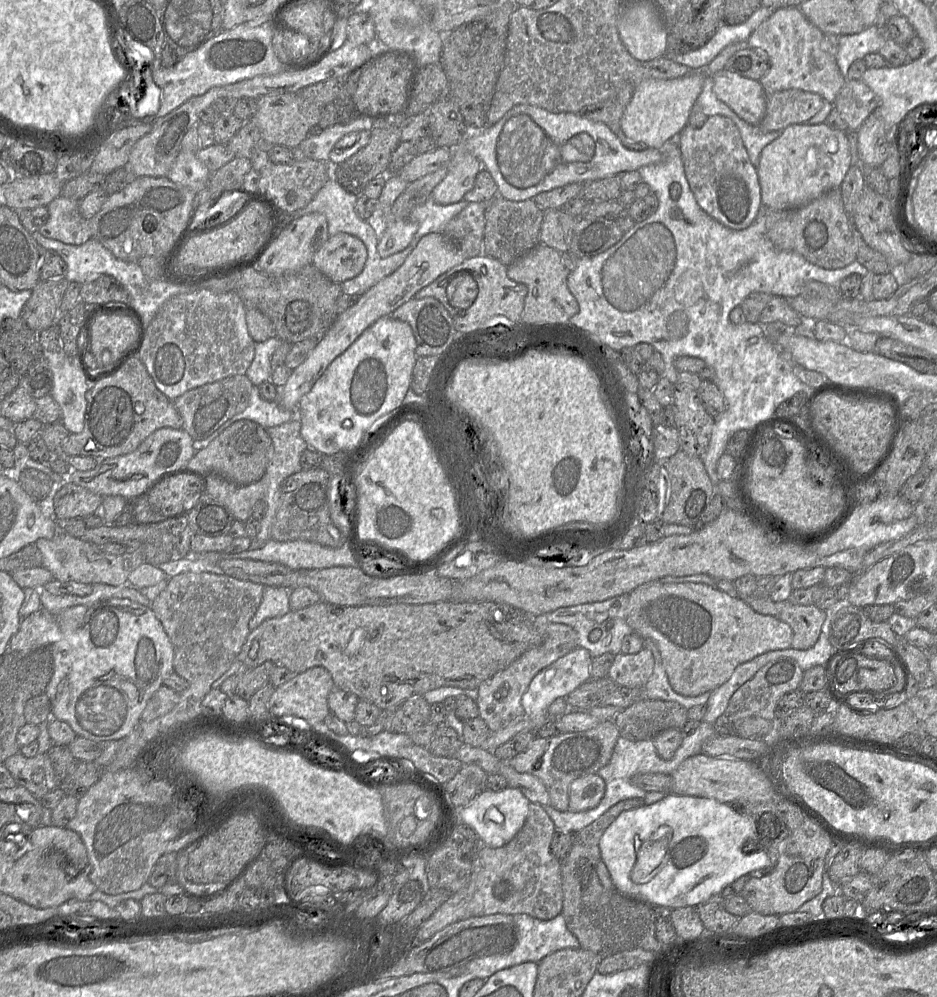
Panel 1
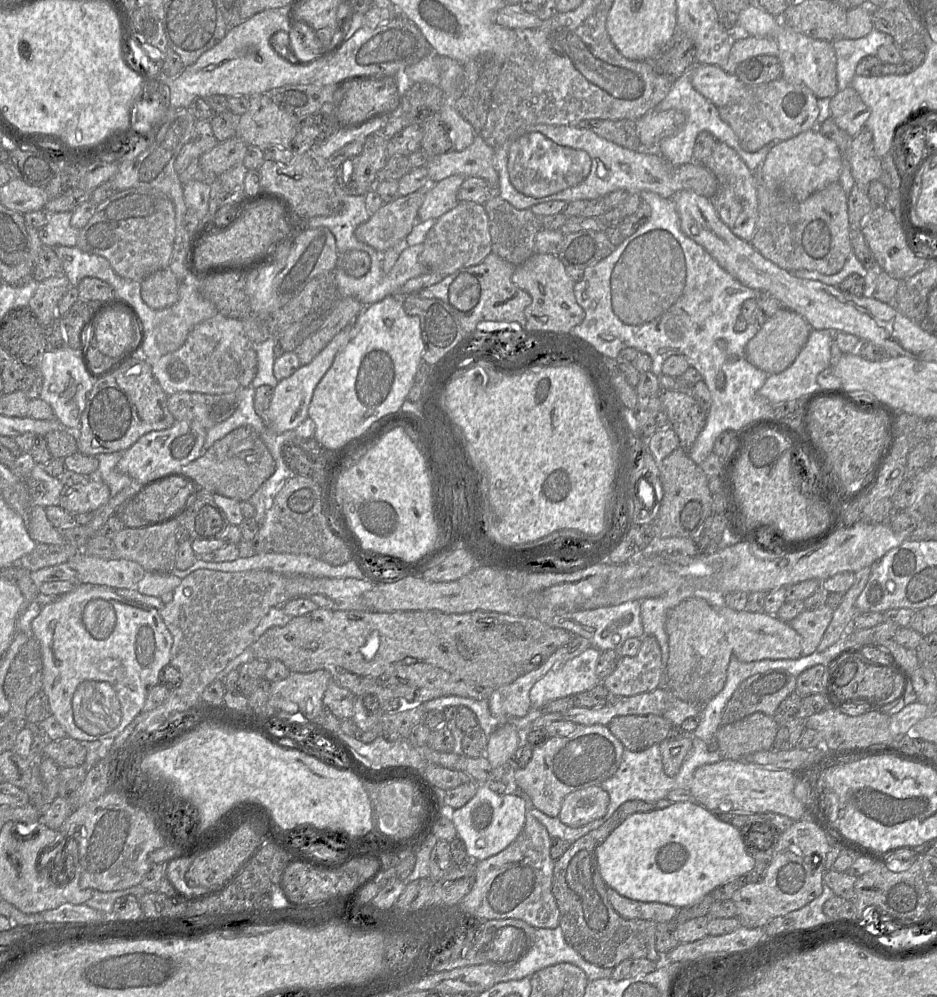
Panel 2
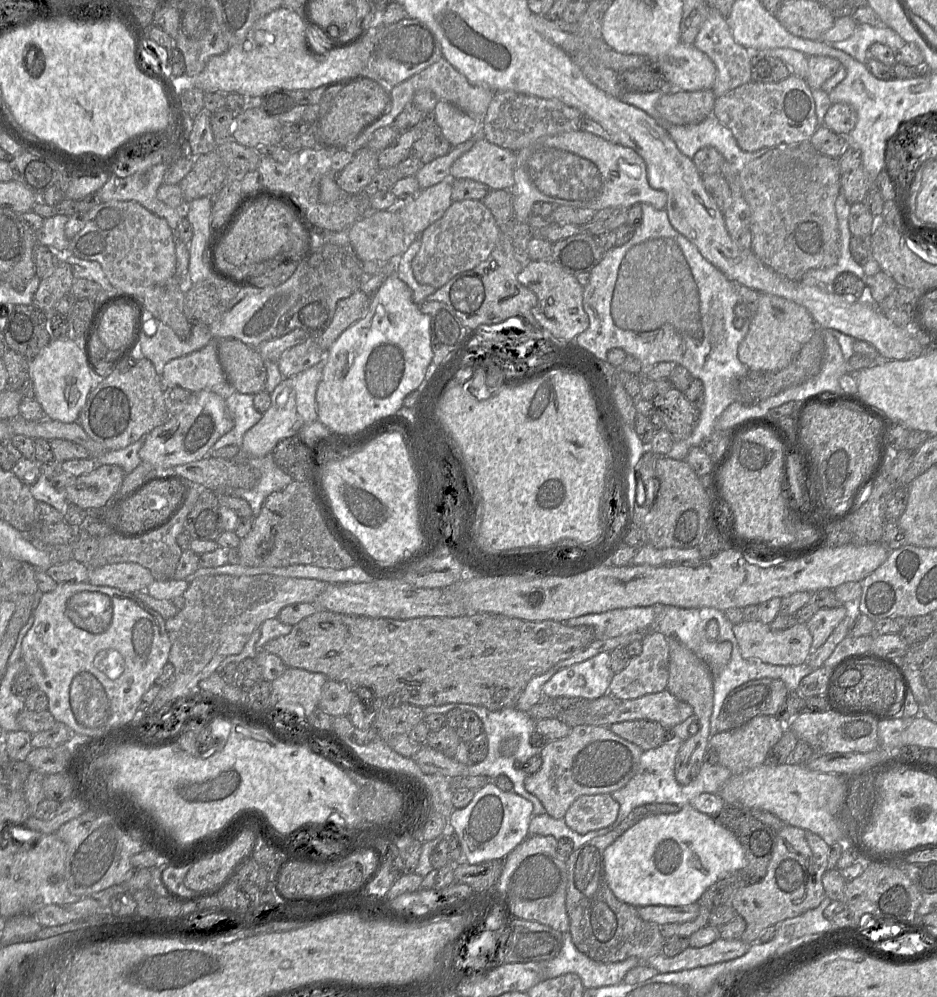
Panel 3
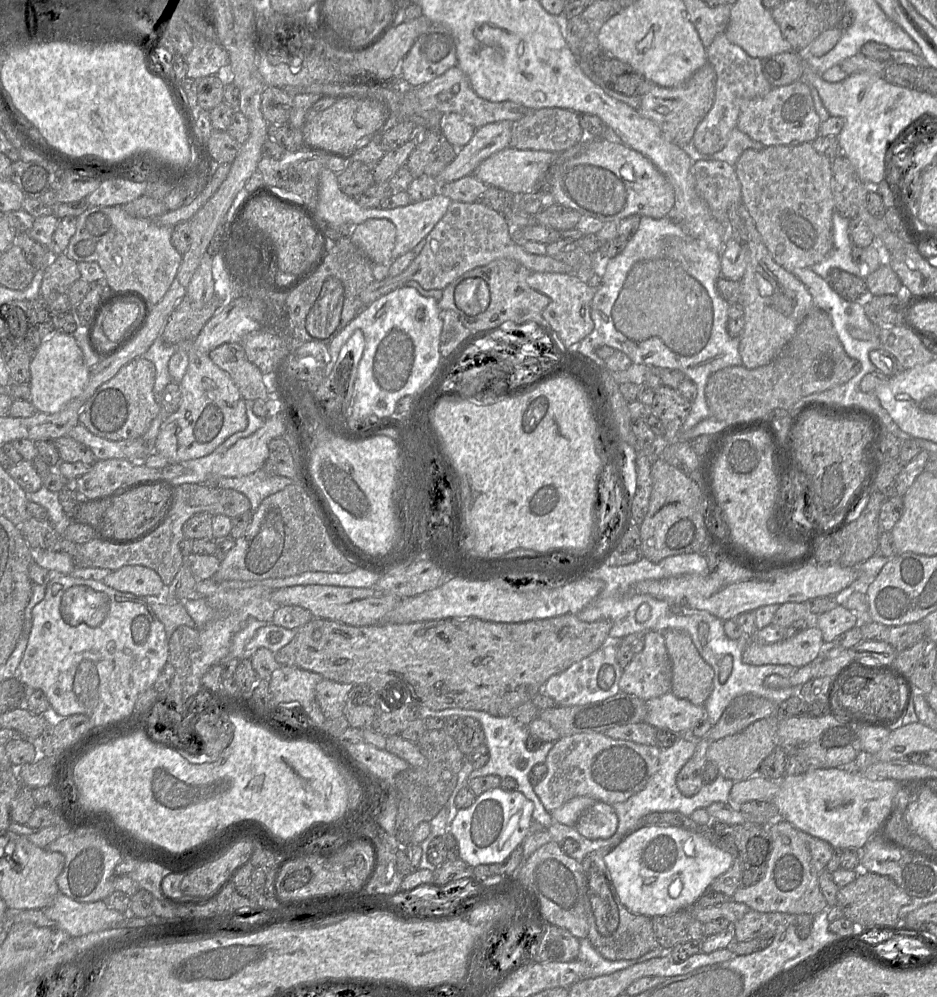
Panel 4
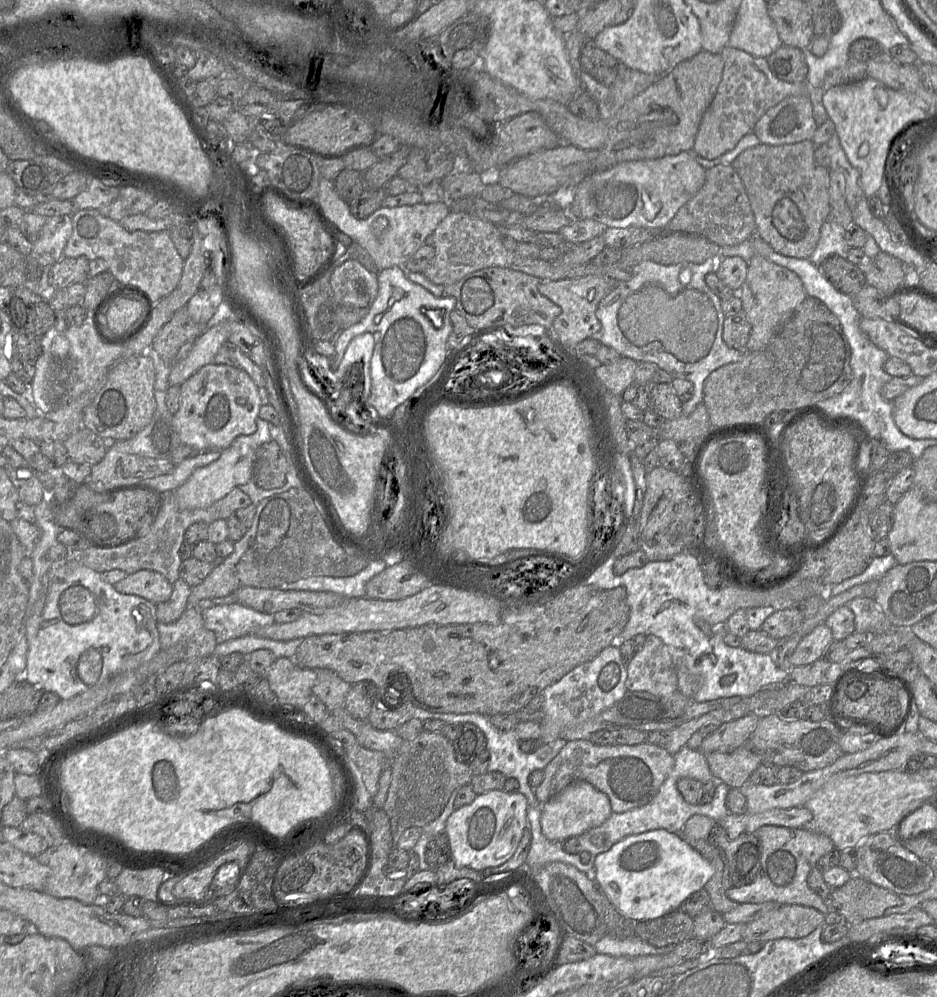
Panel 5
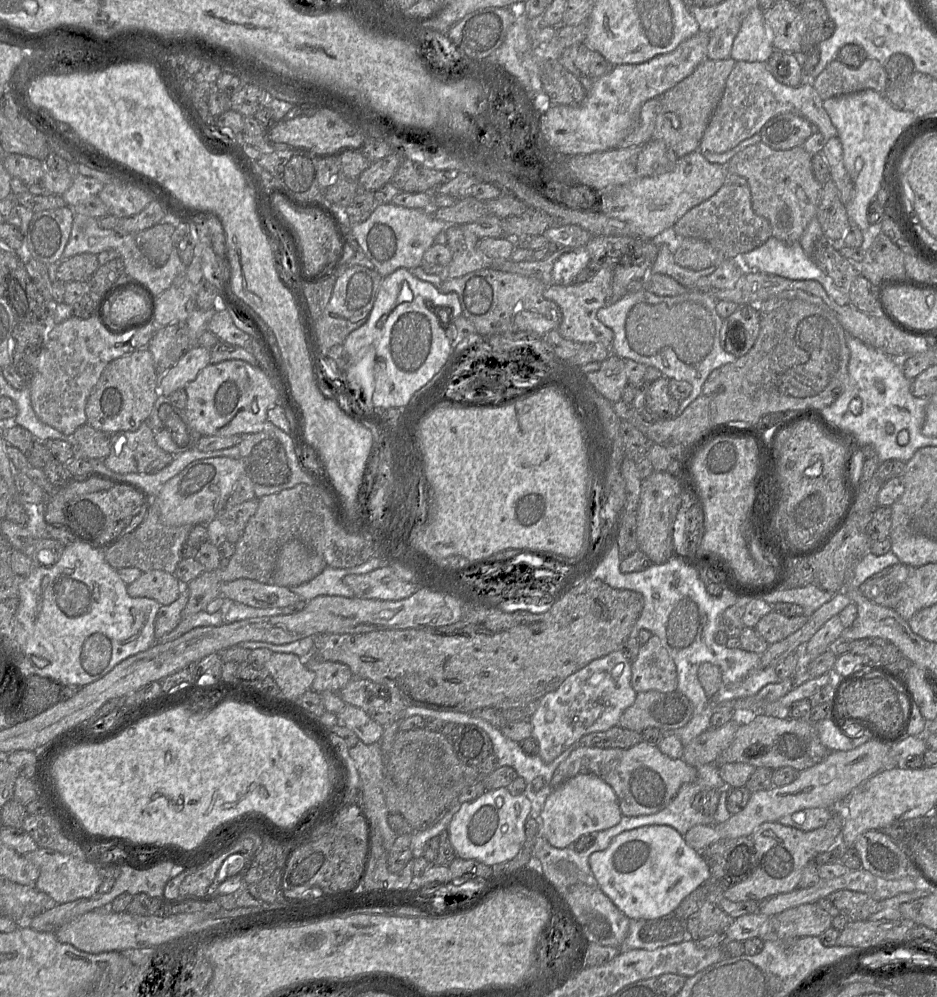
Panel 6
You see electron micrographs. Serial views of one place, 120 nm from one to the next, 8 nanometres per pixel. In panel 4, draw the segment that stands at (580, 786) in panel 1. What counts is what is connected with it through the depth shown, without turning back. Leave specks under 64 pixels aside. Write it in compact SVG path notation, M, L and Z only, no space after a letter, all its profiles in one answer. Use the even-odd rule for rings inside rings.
M596 801L579 817L575 824L584 837L595 840L611 837L617 829L618 816L608 803Z

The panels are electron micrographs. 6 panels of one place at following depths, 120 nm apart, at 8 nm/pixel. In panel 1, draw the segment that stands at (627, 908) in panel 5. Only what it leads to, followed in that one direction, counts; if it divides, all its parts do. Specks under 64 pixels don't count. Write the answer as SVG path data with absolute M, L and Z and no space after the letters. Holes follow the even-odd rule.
M667 793L651 805L623 811L599 842L600 859L621 895L670 909L700 906L710 899L717 899L722 889L739 877L754 870L763 870L770 864L770 859L765 851L758 850L756 846L757 830L750 817L712 798L673 793Z

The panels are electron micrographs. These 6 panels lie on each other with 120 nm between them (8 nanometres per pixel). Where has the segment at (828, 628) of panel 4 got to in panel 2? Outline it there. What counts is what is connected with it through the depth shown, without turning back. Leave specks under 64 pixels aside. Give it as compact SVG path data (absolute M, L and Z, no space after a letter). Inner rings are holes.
M824 605L815 610L804 610L789 625L802 637L802 655L810 655L817 647L832 619L834 609Z

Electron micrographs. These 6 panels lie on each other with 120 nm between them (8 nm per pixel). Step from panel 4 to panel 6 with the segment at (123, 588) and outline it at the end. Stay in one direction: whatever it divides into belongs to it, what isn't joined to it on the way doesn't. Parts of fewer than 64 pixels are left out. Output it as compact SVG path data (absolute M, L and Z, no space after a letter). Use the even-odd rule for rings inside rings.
M160 570L143 572L134 582L127 585L130 597L150 598L161 606L170 605L177 600L183 584L174 574Z

